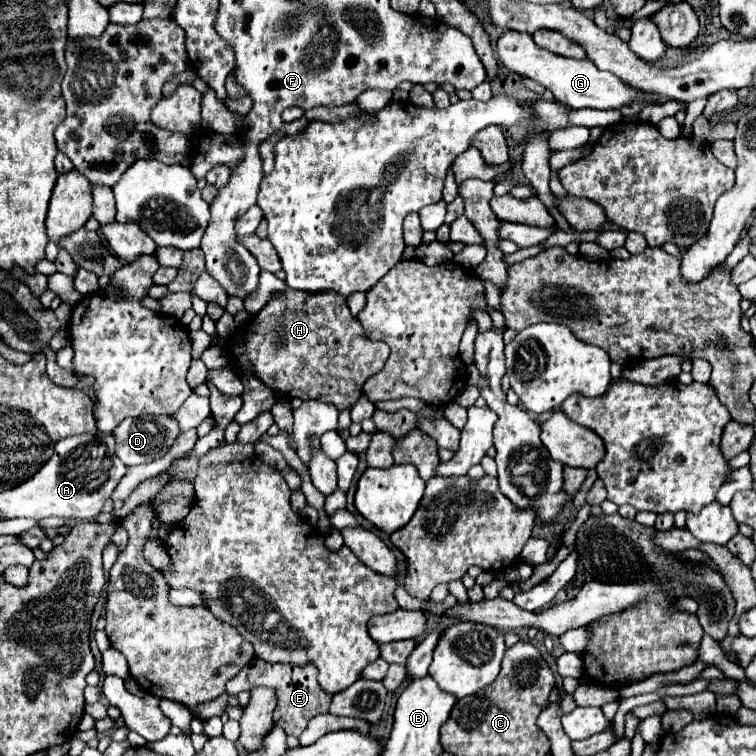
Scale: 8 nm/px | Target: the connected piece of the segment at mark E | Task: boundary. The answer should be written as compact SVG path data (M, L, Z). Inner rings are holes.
M258 657L254 661L250 661L250 665L246 665L246 669L242 669L242 673L238 673L236 677L232 677L226 683L226 693L236 695L240 691L252 691L254 687L260 687L260 685L276 689L278 705L274 711L274 723L278 727L282 727L286 731L286 735L294 735L294 737L298 737L306 729L306 725L312 717L328 711L330 697L332 697L318 685L318 669L314 663L306 663L306 665L266 663Z

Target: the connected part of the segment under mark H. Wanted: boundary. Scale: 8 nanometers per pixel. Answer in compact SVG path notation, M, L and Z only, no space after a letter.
M286 287L272 295L272 299L264 305L260 313L256 313L246 327L238 329L226 341L226 355L236 363L236 369L246 373L254 373L266 385L272 385L272 391L286 395L286 397L300 397L300 399L318 399L330 401L338 409L350 407L362 393L362 385L374 373L378 373L386 359L388 359L388 345L384 341L372 341L366 337L362 323L352 317L346 297L340 293L302 293L300 289Z

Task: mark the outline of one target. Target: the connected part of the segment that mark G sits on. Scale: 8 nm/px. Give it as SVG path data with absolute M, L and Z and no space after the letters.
M506 31L498 43L496 43L496 53L500 57L500 63L508 69L514 71L522 77L528 77L540 85L544 85L548 91L552 91L556 101L562 101L564 105L572 109L622 109L634 103L648 103L646 91L636 89L616 77L610 71L598 69L592 61L586 59L568 59L556 53L550 53L542 47L538 47L532 39L530 33L518 33L518 31Z

